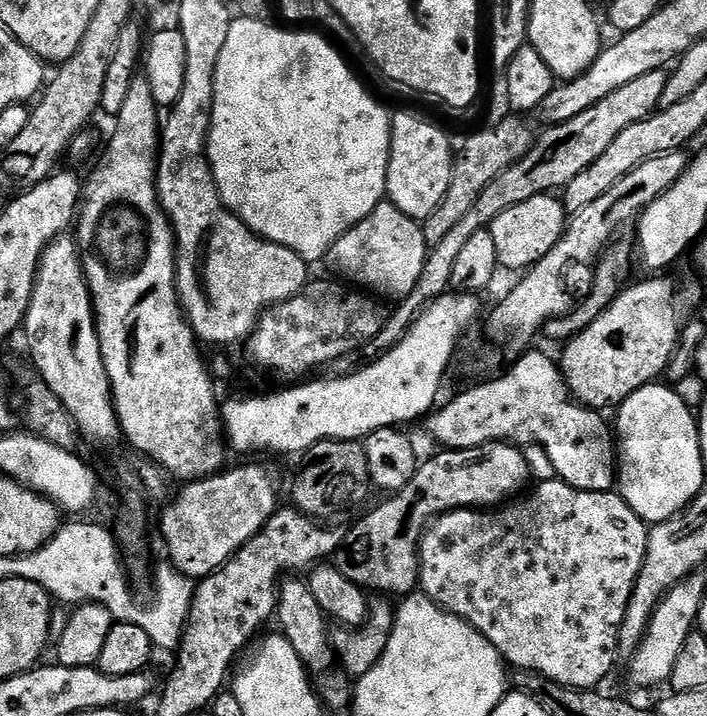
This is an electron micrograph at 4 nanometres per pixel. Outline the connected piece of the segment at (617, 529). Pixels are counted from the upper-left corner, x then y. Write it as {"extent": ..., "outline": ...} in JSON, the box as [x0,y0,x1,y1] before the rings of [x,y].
{"extent":[419,478,649,689],"outline":[[[559,478],[537,483],[536,489],[525,500],[505,503],[495,510],[473,510],[462,508],[455,512],[446,512],[437,516],[428,526],[428,531],[420,540],[420,583],[419,591],[430,597],[436,605],[462,618],[474,630],[481,632],[509,665],[525,668],[525,673],[544,676],[556,684],[564,684],[567,688],[595,689],[612,672],[612,666],[618,657],[618,641],[622,618],[626,616],[626,606],[630,602],[630,594],[634,590],[634,582],[642,570],[642,562],[646,556],[649,525],[630,510],[630,506],[615,491],[587,492],[572,488]]]}

